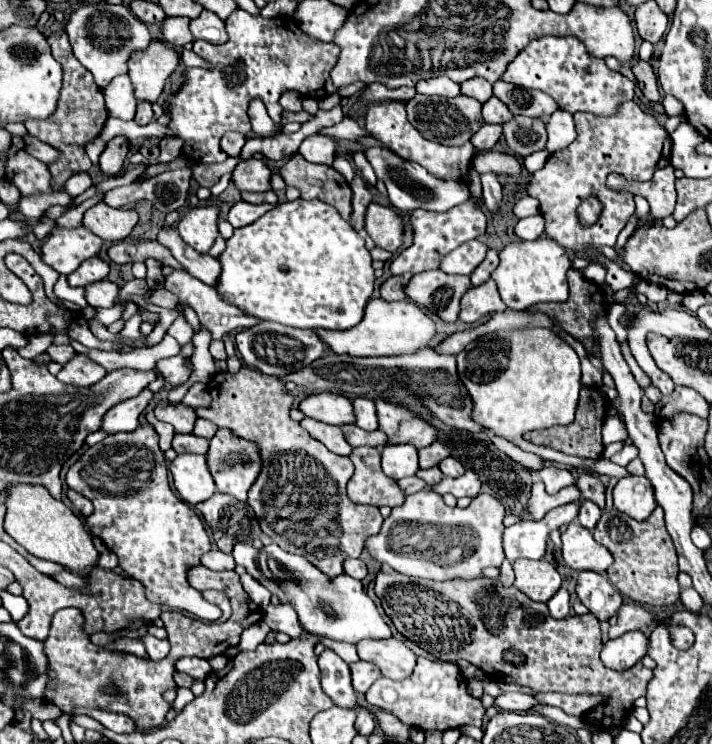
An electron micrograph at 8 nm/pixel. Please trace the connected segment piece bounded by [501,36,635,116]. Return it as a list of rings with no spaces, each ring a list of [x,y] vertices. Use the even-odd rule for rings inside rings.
[[[543,36],[529,42],[517,56],[507,64],[501,76],[503,82],[511,82],[523,88],[543,90],[555,98],[561,110],[593,112],[601,116],[611,116],[615,108],[627,100],[633,100],[635,82],[607,68],[605,60],[591,56],[585,44],[571,36]]]

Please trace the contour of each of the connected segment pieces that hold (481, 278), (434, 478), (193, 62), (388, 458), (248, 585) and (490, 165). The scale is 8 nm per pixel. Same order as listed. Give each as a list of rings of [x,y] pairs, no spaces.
[[[489,250],[487,256],[485,256],[485,260],[473,270],[473,274],[471,274],[471,284],[473,284],[473,286],[479,286],[479,284],[487,282],[487,280],[491,278],[491,272],[497,268],[497,264],[499,264],[497,250]]]
[[[435,466],[435,468],[429,468],[429,470],[419,470],[417,476],[423,478],[429,486],[431,486],[431,484],[437,484],[437,482],[443,478],[443,474],[441,474],[441,470],[439,470],[437,466]]]
[[[183,50],[181,60],[183,60],[183,62],[185,62],[185,66],[189,66],[189,68],[211,68],[211,64],[209,64],[207,60],[199,58],[193,50]]]
[[[397,444],[383,448],[383,472],[395,480],[415,476],[419,470],[417,448],[411,444]]]
[[[241,574],[241,584],[243,584],[243,588],[249,592],[249,596],[251,596],[251,600],[255,602],[255,604],[259,604],[261,608],[267,608],[267,604],[269,604],[269,600],[271,600],[271,592],[263,586],[263,584],[259,584],[251,574]]]
[[[485,152],[477,154],[473,168],[483,174],[483,172],[493,172],[493,174],[505,174],[505,176],[517,176],[521,174],[519,162],[511,154],[501,154],[501,152]]]

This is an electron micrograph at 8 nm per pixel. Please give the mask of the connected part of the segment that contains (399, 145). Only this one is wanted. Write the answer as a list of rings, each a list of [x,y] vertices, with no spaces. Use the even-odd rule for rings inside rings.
[[[381,102],[381,104],[371,104],[367,110],[365,118],[365,128],[383,144],[387,144],[395,154],[401,154],[405,160],[417,160],[427,172],[439,178],[463,178],[469,172],[471,160],[475,156],[475,148],[471,142],[463,146],[443,146],[439,142],[431,142],[423,138],[407,120],[405,114],[405,104],[403,102]]]

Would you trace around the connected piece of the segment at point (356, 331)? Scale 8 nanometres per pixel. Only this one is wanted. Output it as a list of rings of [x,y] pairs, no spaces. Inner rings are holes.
[[[381,298],[369,300],[365,306],[363,320],[349,330],[315,330],[319,340],[329,346],[335,354],[349,354],[355,358],[361,356],[399,356],[399,354],[413,354],[423,348],[435,334],[435,324],[429,316],[417,308],[409,300],[401,302],[385,302]]]

